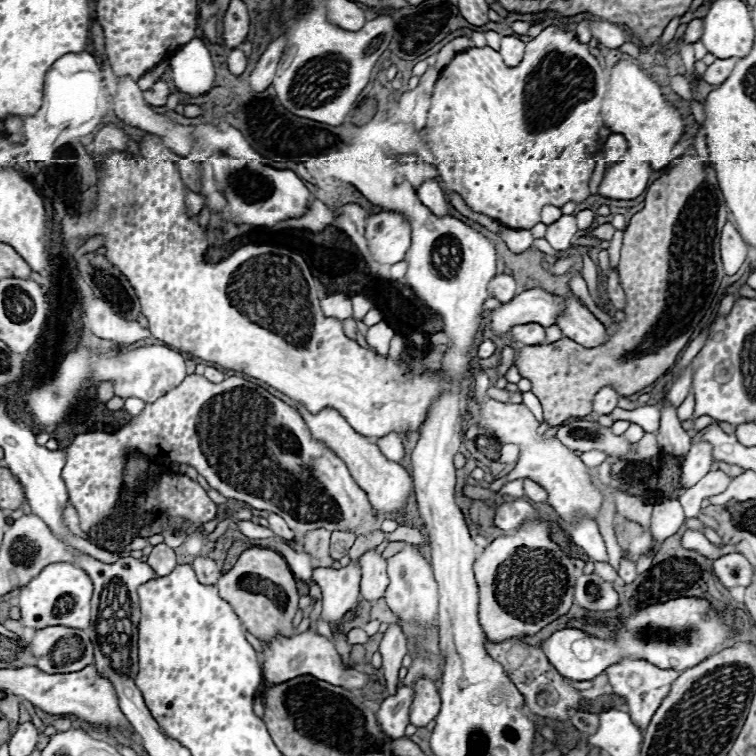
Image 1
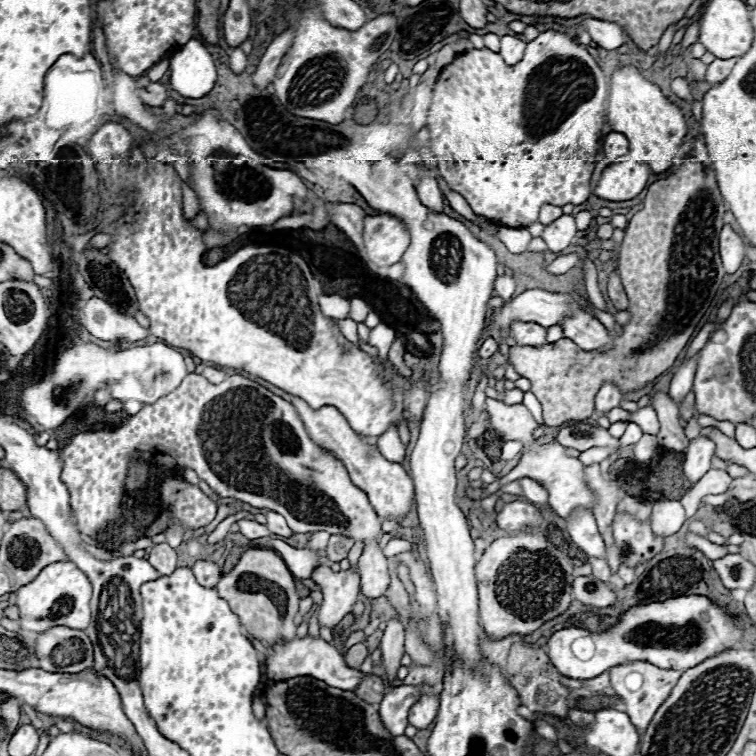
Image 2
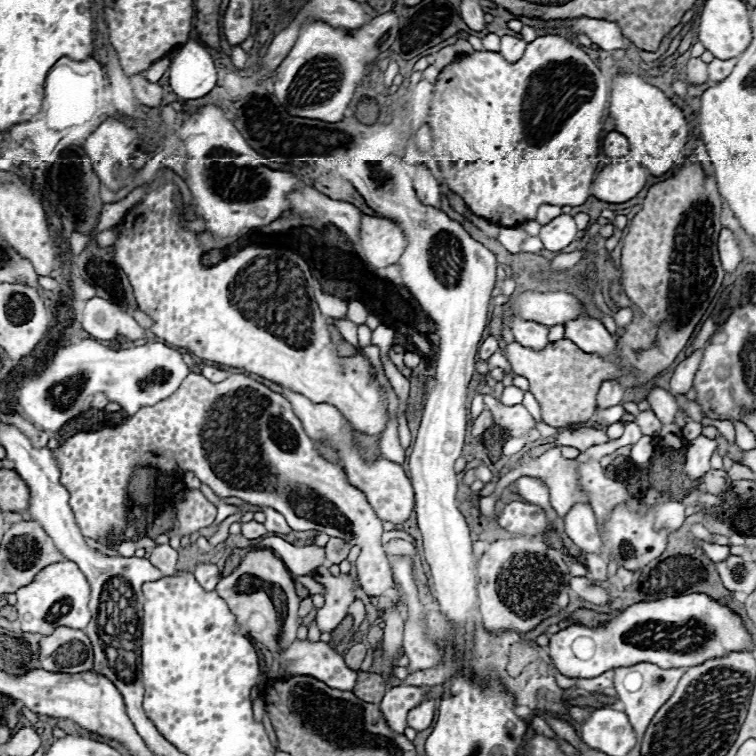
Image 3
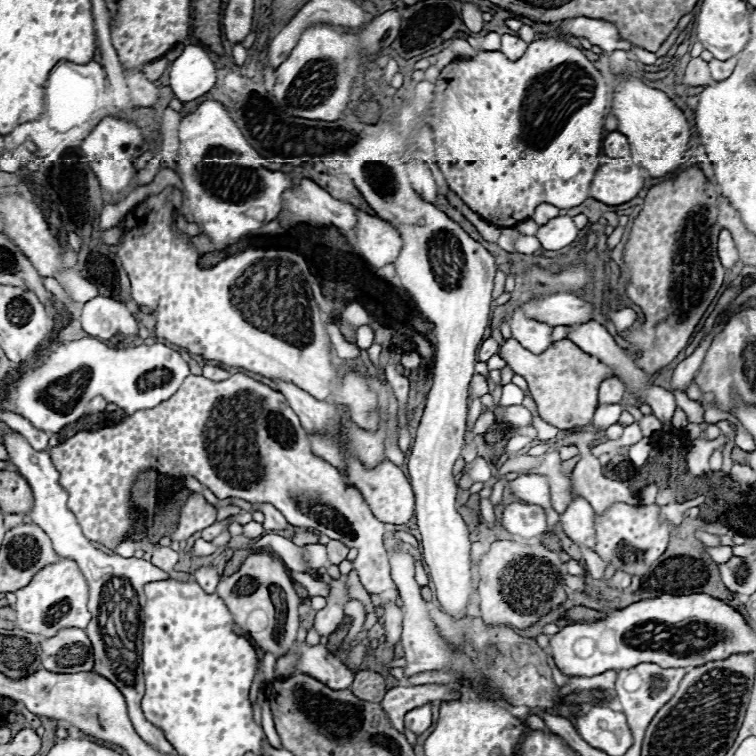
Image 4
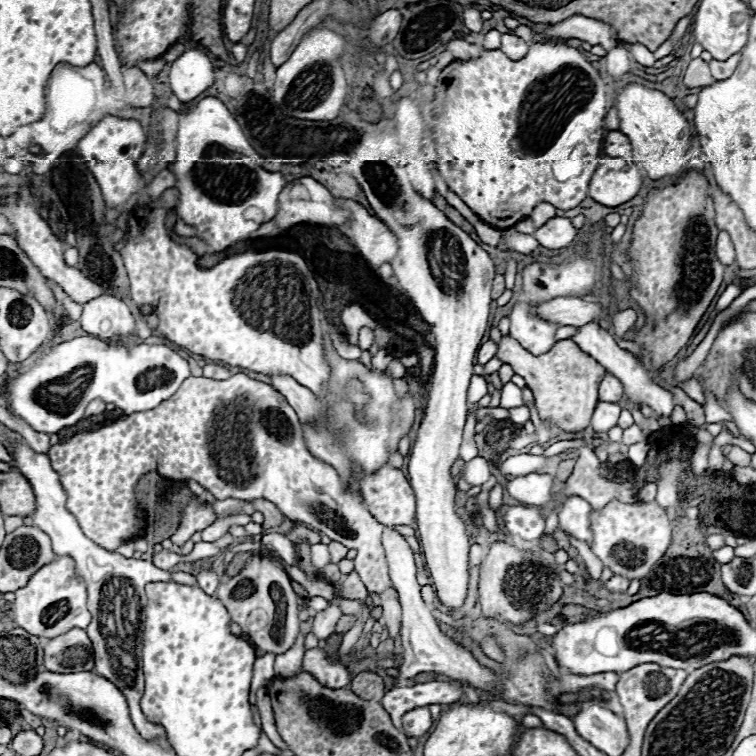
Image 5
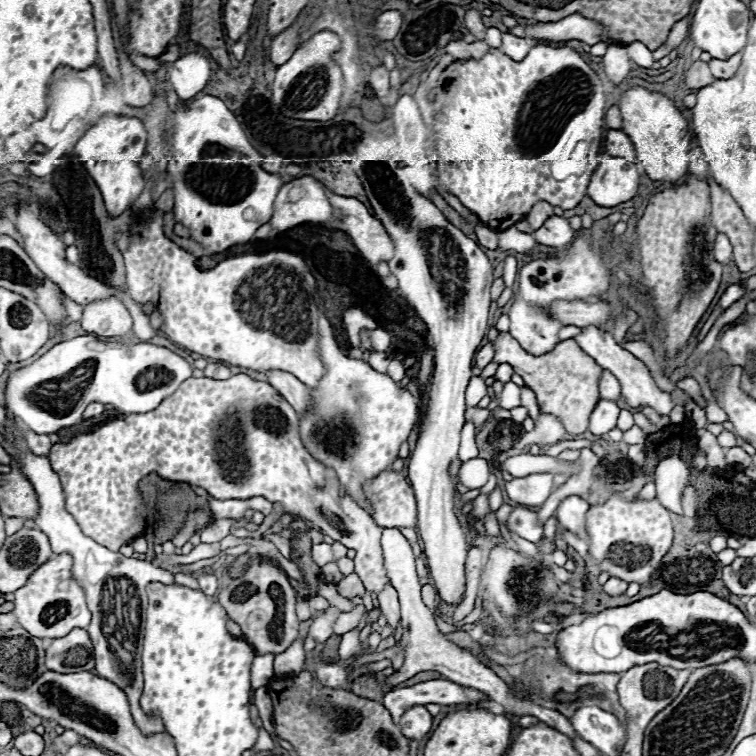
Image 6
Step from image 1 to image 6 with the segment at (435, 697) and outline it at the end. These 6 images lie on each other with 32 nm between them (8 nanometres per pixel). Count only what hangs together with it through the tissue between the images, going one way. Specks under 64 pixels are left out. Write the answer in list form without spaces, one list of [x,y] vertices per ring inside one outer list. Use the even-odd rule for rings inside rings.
[[[418,706],[418,708],[408,708],[404,712],[404,716],[400,718],[400,728],[402,728],[402,734],[408,738],[408,740],[422,740],[428,732],[430,732],[430,726],[432,726],[432,716],[426,708]]]

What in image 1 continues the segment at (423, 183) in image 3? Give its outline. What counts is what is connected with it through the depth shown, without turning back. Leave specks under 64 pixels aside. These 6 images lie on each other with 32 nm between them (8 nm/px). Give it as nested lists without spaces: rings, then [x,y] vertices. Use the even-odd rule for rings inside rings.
[[[424,180],[418,188],[418,198],[420,202],[430,208],[436,216],[446,216],[446,196],[442,192],[442,188],[438,186],[436,180]]]

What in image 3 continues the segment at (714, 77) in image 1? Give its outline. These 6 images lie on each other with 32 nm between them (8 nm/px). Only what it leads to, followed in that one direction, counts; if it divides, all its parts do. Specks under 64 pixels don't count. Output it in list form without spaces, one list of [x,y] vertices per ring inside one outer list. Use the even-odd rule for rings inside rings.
[[[714,58],[714,60],[708,64],[710,80],[712,80],[712,82],[724,80],[724,78],[732,72],[734,64],[736,64],[736,58],[730,58],[730,60],[716,60],[716,58]]]

